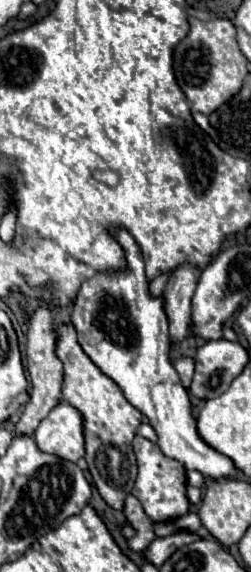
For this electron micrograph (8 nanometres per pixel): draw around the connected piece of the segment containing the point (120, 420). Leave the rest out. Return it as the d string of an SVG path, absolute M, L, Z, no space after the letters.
M60 326L56 354L64 364L64 388L62 394L68 404L84 414L84 436L86 436L86 462L92 480L108 506L122 510L122 498L132 492L136 482L136 456L132 440L142 424L142 414L124 398L120 386L108 378L80 348L74 326Z

